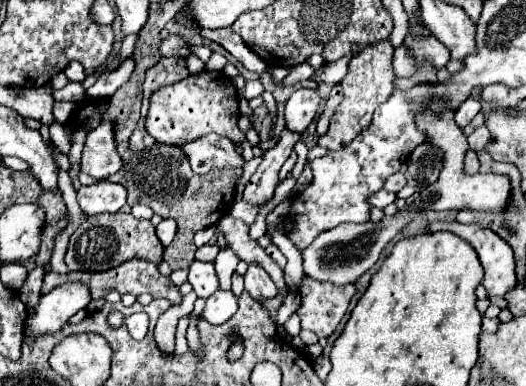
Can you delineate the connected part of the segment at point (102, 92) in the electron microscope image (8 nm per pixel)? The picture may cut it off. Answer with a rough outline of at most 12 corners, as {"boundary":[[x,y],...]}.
{"boundary":[[133,57],[101,75],[87,91],[91,99],[111,97],[131,77]]}

